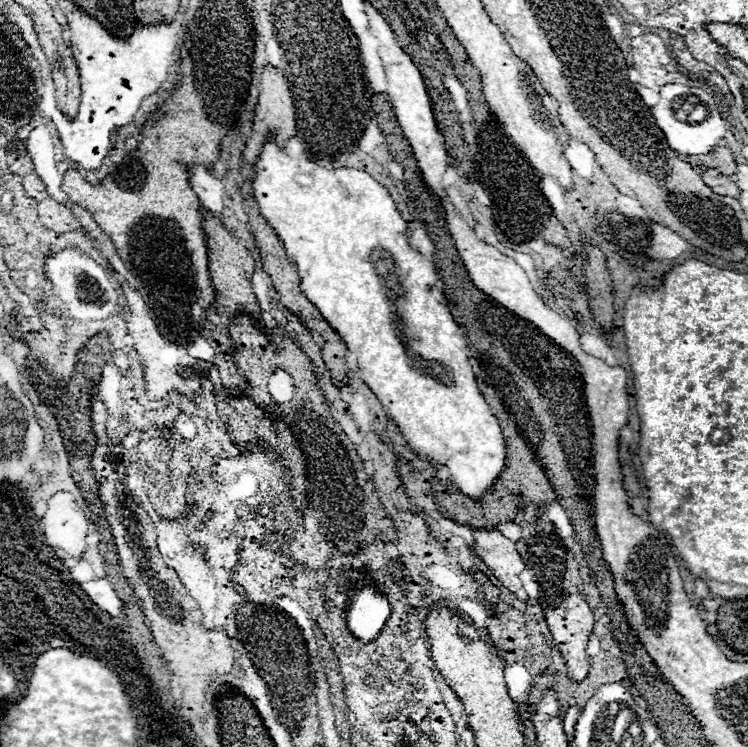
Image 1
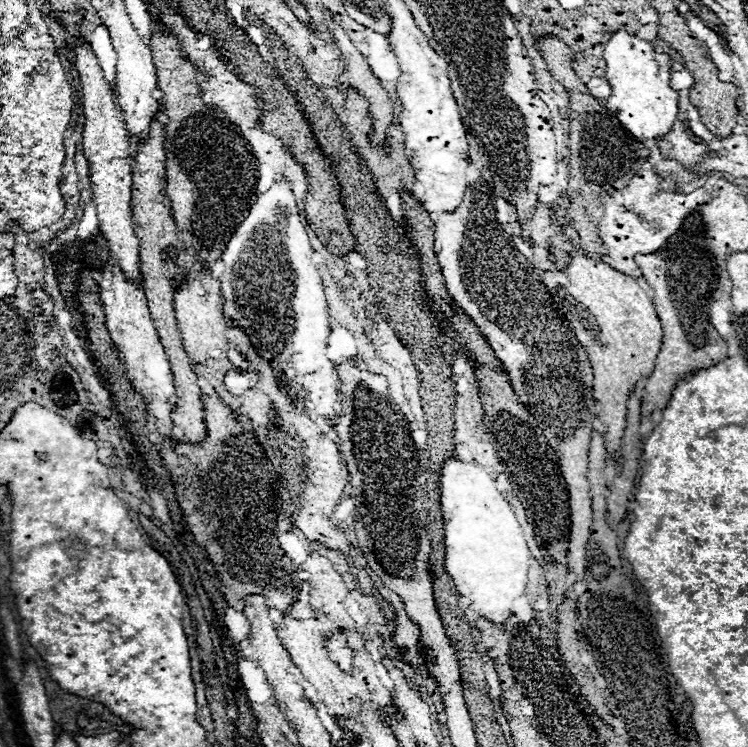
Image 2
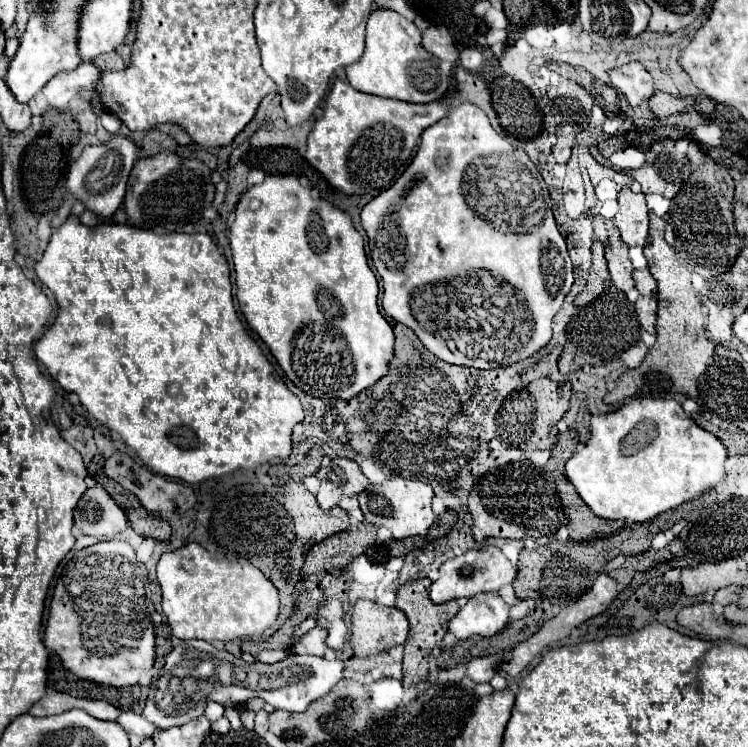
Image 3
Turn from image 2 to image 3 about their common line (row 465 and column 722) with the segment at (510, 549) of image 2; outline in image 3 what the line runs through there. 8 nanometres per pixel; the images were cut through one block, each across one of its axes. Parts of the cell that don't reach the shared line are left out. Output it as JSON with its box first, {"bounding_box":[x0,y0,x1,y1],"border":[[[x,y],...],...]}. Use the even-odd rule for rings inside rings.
{"bounding_box":[566,398,726,522],"border":[[[634,398],[614,412],[592,416],[588,442],[584,444],[582,456],[572,456],[566,462],[566,478],[596,516],[606,520],[646,522],[682,502],[694,500],[706,488],[720,482],[726,456],[724,444],[688,418],[674,398]]]}

